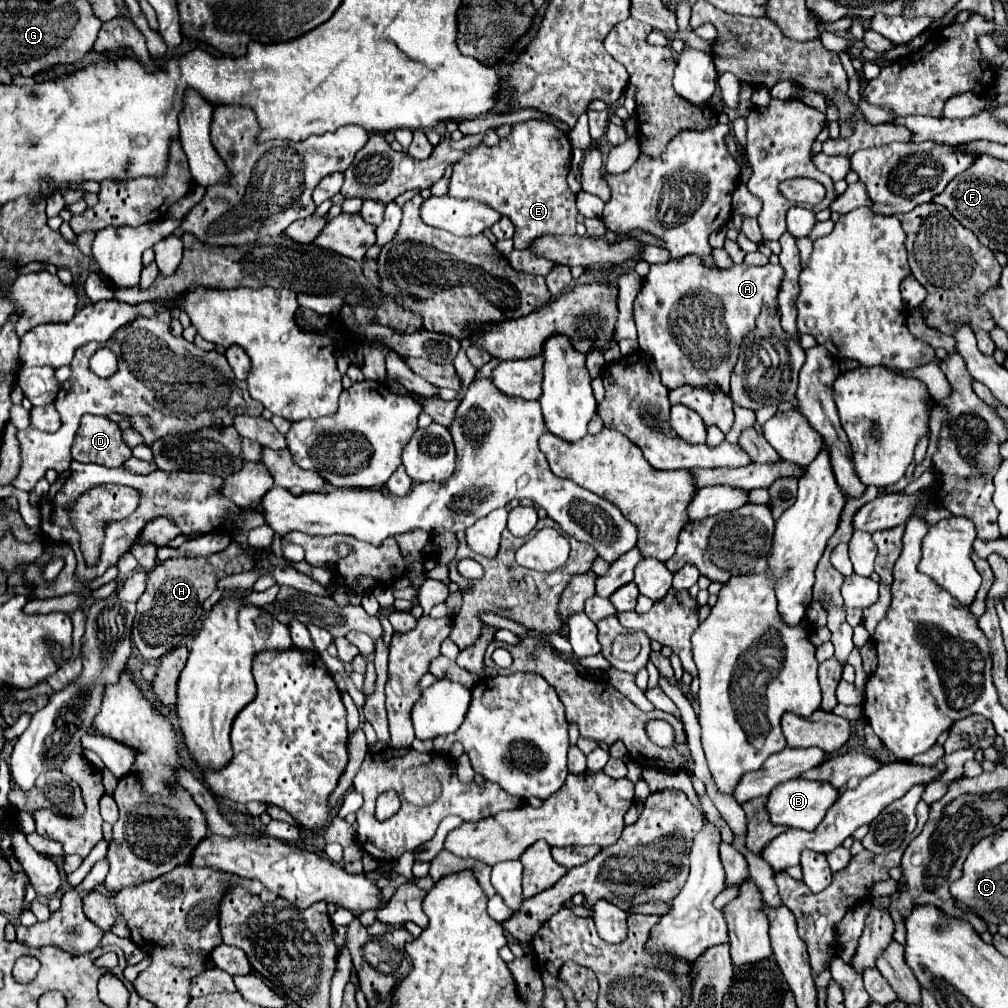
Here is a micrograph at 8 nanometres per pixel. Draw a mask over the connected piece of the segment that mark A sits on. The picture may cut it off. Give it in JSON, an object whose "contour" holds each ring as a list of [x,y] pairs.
{"contour":[[[698,255],[684,257],[682,261],[668,261],[650,265],[650,273],[644,279],[644,285],[634,301],[634,321],[638,327],[640,349],[646,349],[656,369],[660,371],[662,385],[676,389],[682,385],[694,385],[702,389],[722,389],[730,391],[730,373],[732,365],[738,359],[738,349],[742,337],[754,329],[754,319],[758,317],[762,305],[776,307],[776,293],[780,289],[784,269],[780,265],[732,265],[730,269],[708,267]]]}

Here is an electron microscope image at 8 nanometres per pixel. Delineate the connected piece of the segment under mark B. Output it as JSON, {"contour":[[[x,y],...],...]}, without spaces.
{"contour":[[[800,777],[800,779],[790,779],[776,785],[768,797],[766,807],[768,807],[772,823],[814,831],[822,823],[826,811],[832,807],[836,799],[838,799],[838,789],[834,789],[830,783],[818,783],[818,781],[808,781]]]}

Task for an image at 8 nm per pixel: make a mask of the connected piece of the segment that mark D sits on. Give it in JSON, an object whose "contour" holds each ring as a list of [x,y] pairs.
{"contour":[[[86,415],[74,439],[72,457],[80,463],[98,463],[102,467],[120,467],[132,457],[132,449],[122,441],[122,431],[106,417]]]}

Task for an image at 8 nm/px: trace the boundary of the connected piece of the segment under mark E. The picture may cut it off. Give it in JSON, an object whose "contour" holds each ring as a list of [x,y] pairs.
{"contour":[[[530,119],[516,123],[508,137],[500,139],[498,145],[476,145],[456,165],[450,179],[450,195],[458,199],[486,201],[498,213],[506,215],[515,226],[514,249],[528,249],[534,239],[544,235],[574,235],[576,233],[576,195],[570,191],[566,177],[570,169],[570,141],[556,125],[544,119]]]}

